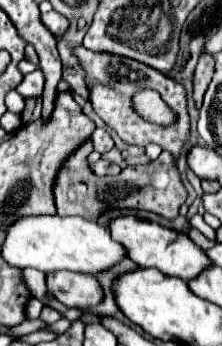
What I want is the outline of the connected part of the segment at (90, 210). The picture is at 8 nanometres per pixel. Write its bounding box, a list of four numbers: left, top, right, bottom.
[54,141,186,221]

